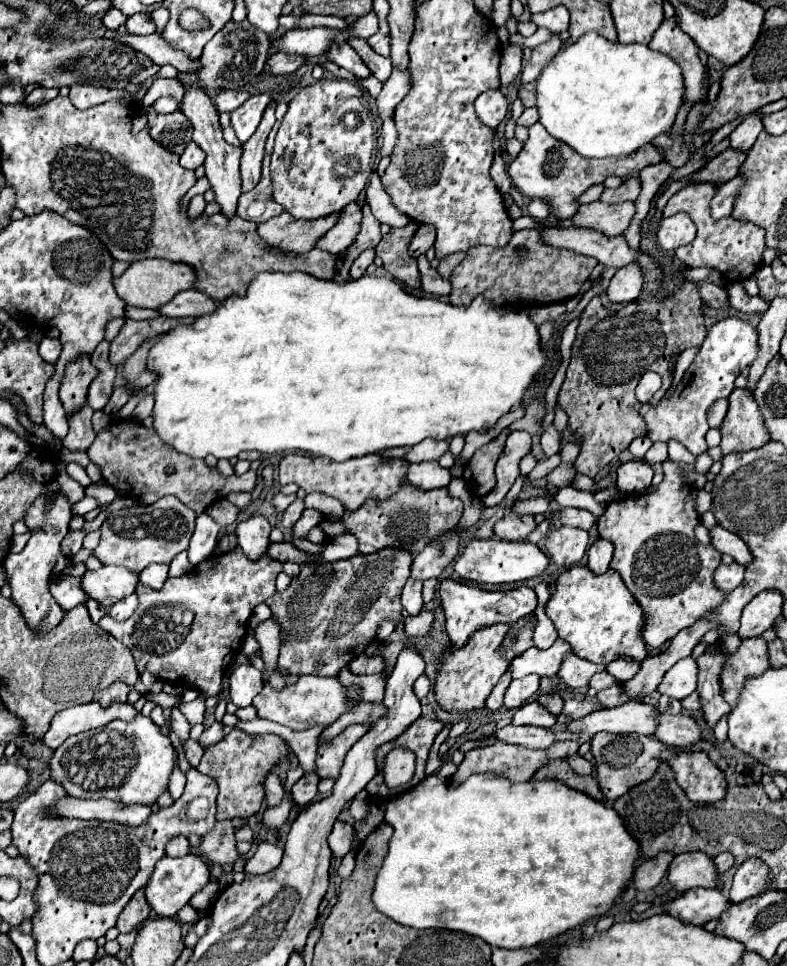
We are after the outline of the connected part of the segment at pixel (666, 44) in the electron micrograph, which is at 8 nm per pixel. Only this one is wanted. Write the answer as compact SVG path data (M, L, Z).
M674 19L662 21L662 25L656 29L648 47L670 55L682 67L684 85L686 85L686 91L684 91L686 101L694 105L698 99L706 97L706 87L702 85L706 69L698 59L698 47L684 31L680 31Z

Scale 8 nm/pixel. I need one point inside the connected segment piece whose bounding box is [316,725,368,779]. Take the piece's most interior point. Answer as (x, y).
(330, 758)

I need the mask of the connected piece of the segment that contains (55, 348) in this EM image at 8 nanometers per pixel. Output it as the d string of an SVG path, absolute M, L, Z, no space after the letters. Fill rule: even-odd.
M44 337L44 339L40 341L38 349L40 349L40 357L42 357L46 363L52 363L52 365L54 365L54 363L58 361L58 357L60 357L62 343L60 343L58 339L54 339L54 337Z

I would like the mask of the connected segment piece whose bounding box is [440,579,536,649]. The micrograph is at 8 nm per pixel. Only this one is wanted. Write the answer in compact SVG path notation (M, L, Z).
M444 579L440 583L440 595L442 595L442 609L446 615L446 631L452 641L452 649L464 647L468 643L470 635L478 629L484 629L488 625L496 623L514 623L518 617L524 617L526 613L532 613L536 607L536 593L528 587L518 587L512 591L482 591L474 585L456 583L452 579Z

